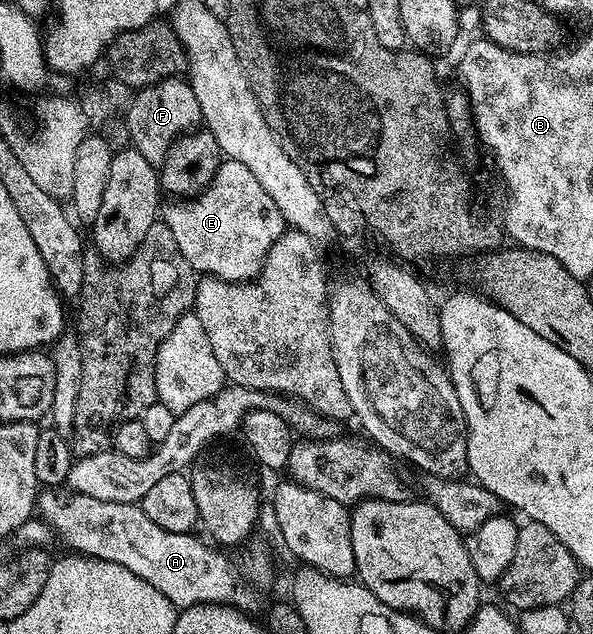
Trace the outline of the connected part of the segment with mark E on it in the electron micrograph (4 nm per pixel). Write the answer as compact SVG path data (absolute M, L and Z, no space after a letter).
M235 159L222 162L216 177L212 177L212 181L201 195L195 195L192 199L170 201L167 207L165 204L161 208L160 219L168 225L168 229L172 229L172 237L176 237L180 253L184 253L188 265L192 265L196 273L223 279L229 283L248 283L257 277L272 245L288 229L286 219L276 207L276 201L268 197L264 185L256 181L252 169L248 169L248 165L240 165L240 161Z

